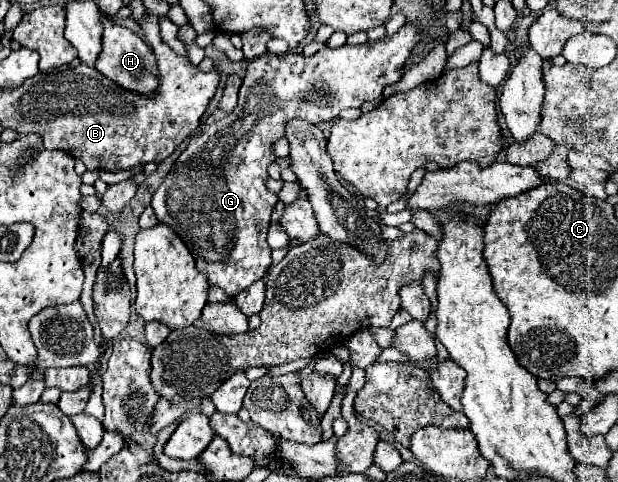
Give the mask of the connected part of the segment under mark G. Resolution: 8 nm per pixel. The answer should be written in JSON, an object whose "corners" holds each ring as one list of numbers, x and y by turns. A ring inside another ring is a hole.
{"corners":[[404,25,394,37,382,37,380,41,376,43,364,43,364,45,358,45,358,47,352,47,352,45,344,45,340,49,330,49,330,47,324,47,320,49,316,55,312,57,304,57,300,53,286,53,286,55,262,55,254,61,250,61,250,67,244,75,244,83,240,87,240,95,238,95,238,105,234,111,224,111,224,109,216,109,212,115,208,115,208,119,200,125,200,129,192,135,192,139,188,141,186,149,180,153,180,157,176,159,174,167,170,169,170,173,166,175,164,183,158,187,158,191,154,193,152,197,152,209,158,217,158,221,164,221,168,223,170,227,174,227,174,231,178,231,178,235,182,237,182,241,188,245,188,249,192,251,194,259,196,259,196,269,206,273,208,277,208,285,216,285,220,289,224,289,230,297,236,297,242,289,246,289,250,283,262,279,266,275,266,269,270,267,270,245,266,243,266,233,268,233,268,227,270,227,270,213,274,209,274,203,276,203,276,195,272,191,268,191,266,187,266,181,268,181,268,167,272,163,276,163,276,155,272,151,272,145,284,137,284,127,290,119,304,119,308,123,322,123,322,121,330,121,330,119,336,119,340,115,342,109,348,109,348,107,360,107,362,103,366,101,372,101,372,99,378,99,384,91,386,85,392,85,396,81,400,81,403,72,398,70,398,67,406,61,406,57,410,55,412,47,418,43,418,33,416,33,416,27,412,25]]}

